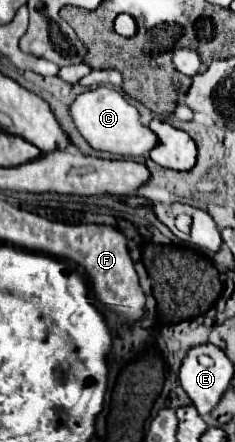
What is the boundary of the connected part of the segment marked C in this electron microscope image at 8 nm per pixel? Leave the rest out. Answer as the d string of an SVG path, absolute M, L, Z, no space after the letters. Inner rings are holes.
M97 87L93 91L81 93L69 109L79 133L97 151L107 151L123 157L143 157L149 155L149 151L159 143L159 137L141 123L137 107L133 107L119 91L111 87Z

